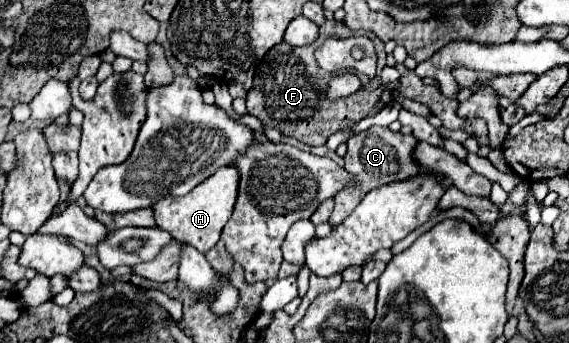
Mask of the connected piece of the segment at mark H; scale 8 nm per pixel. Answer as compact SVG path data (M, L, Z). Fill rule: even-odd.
M231 165L231 167L217 169L215 175L205 179L201 185L197 185L185 197L159 199L153 205L157 227L169 231L173 235L173 239L185 241L185 243L193 245L195 249L199 249L201 253L207 253L219 241L221 229L233 213L233 207L235 207L235 201L237 201L237 195L239 195L239 189L237 189L239 179L241 179L241 175L239 175L237 167Z

